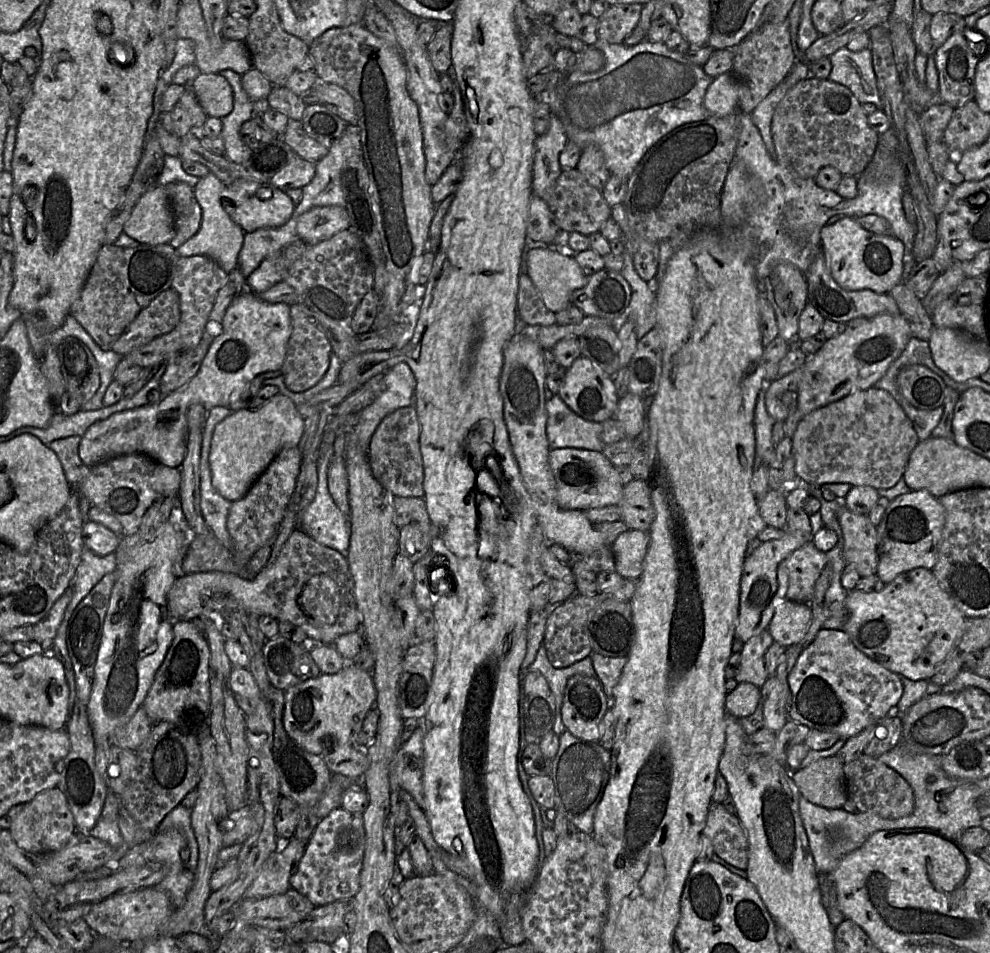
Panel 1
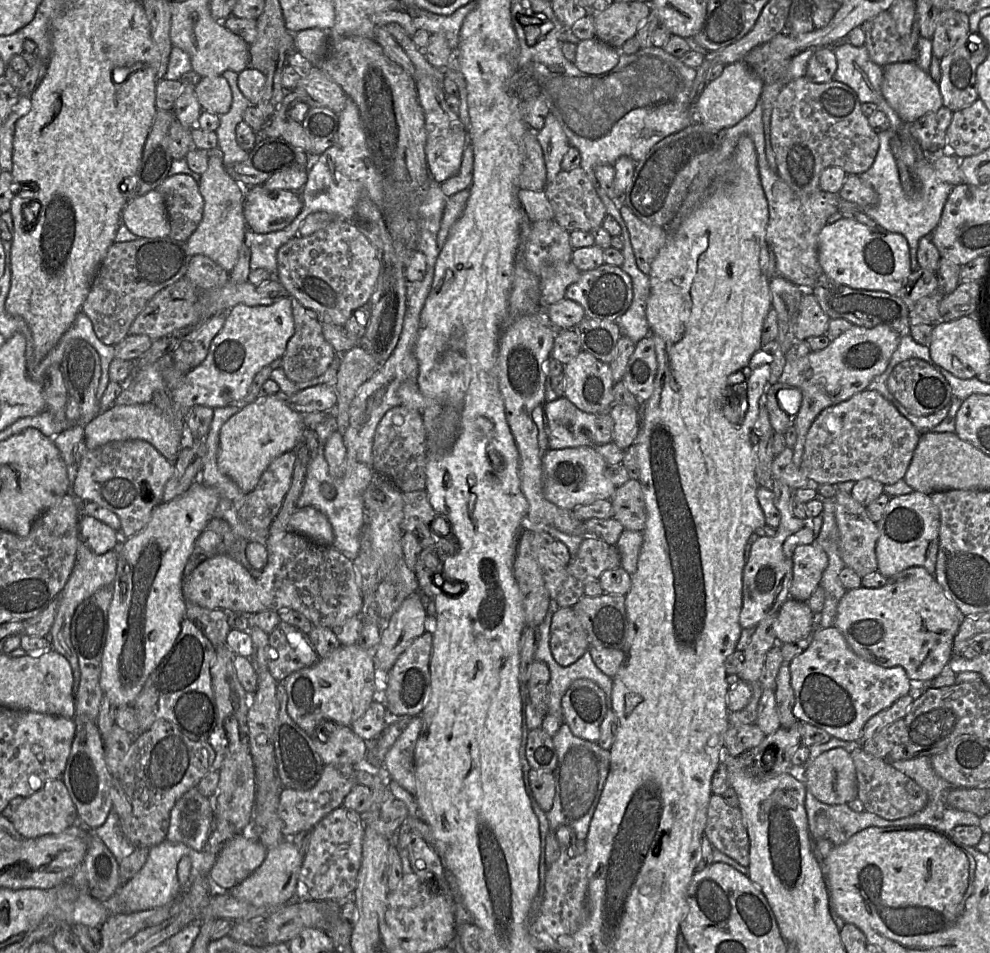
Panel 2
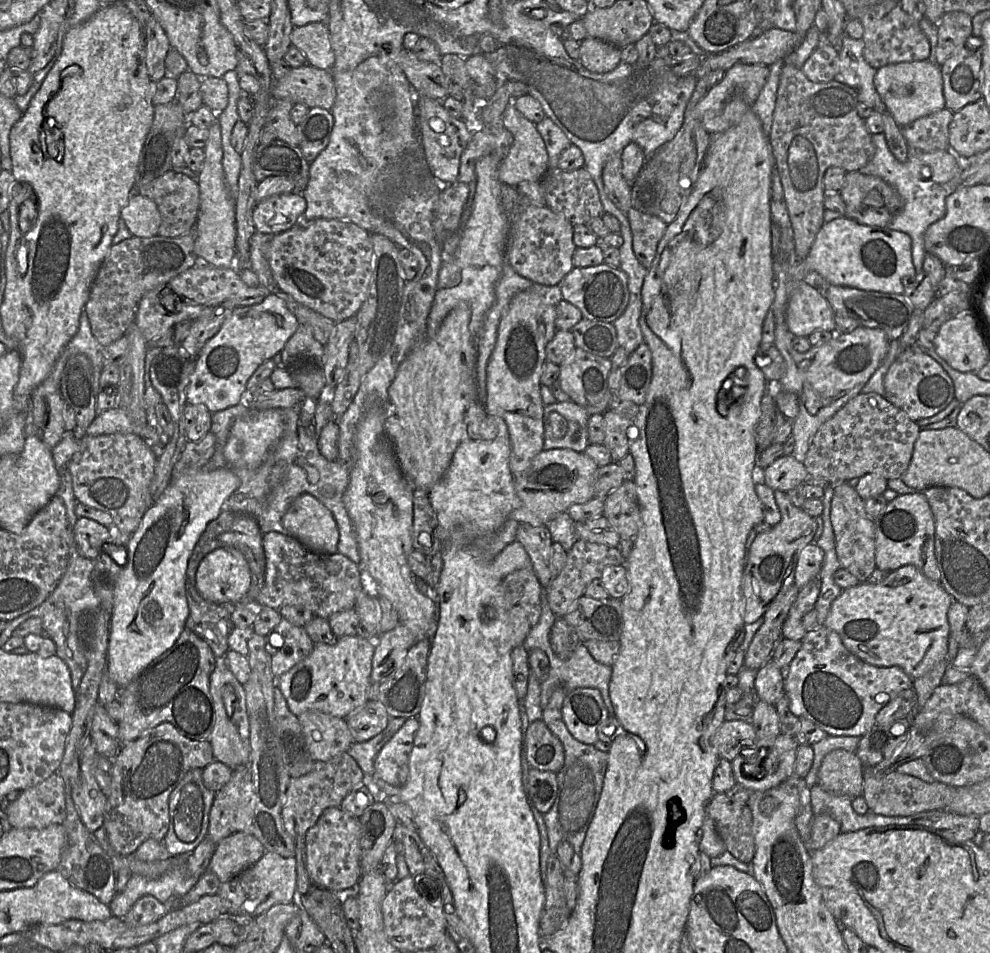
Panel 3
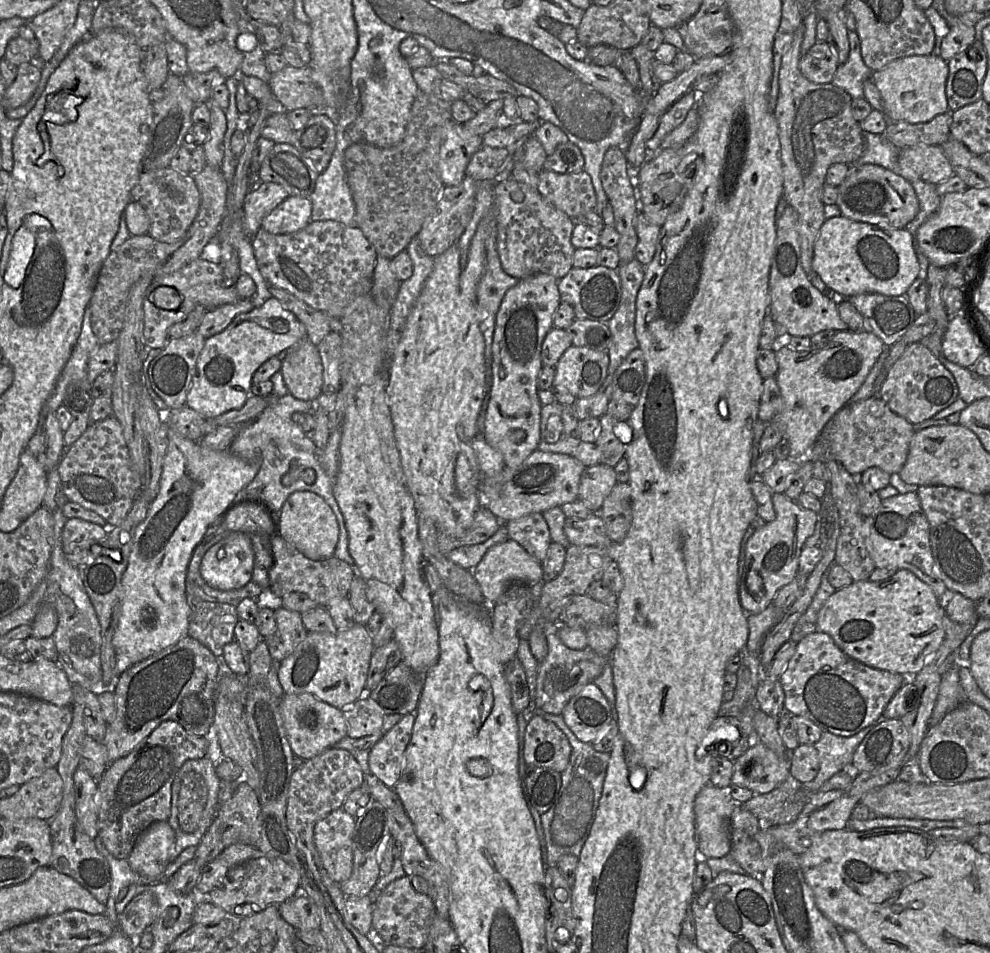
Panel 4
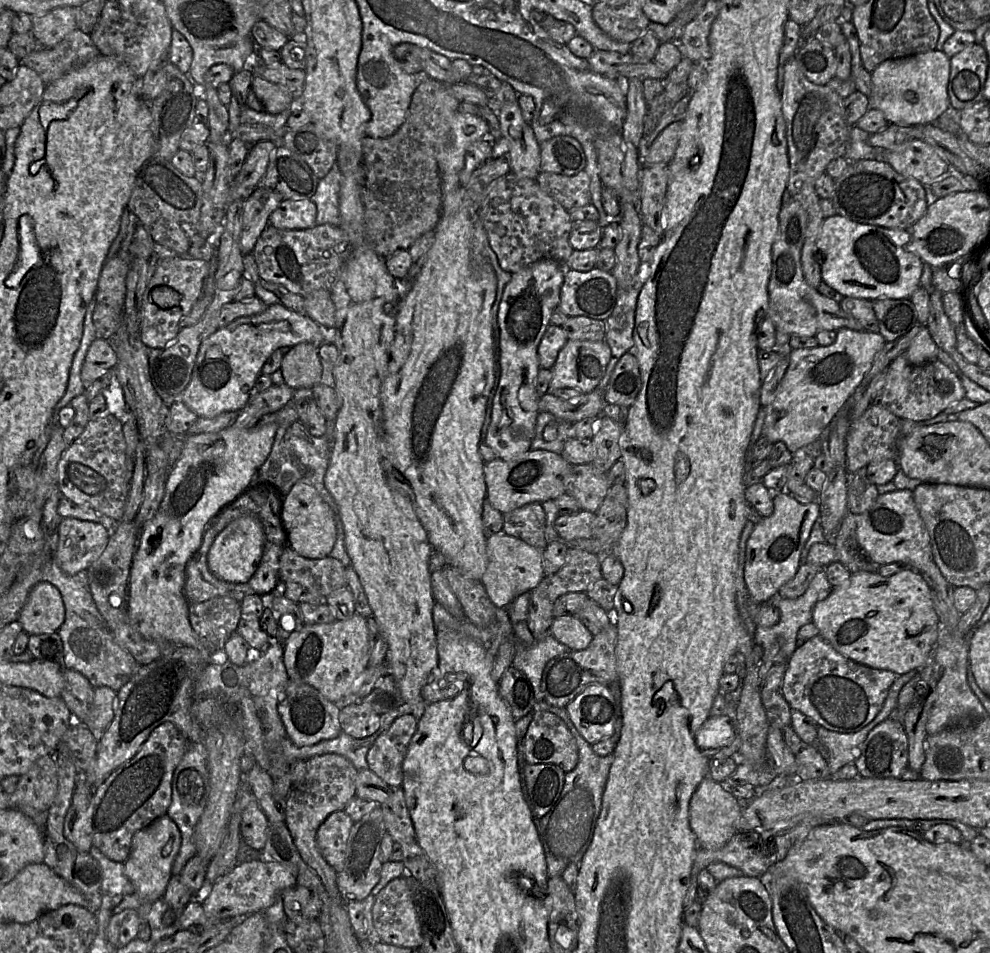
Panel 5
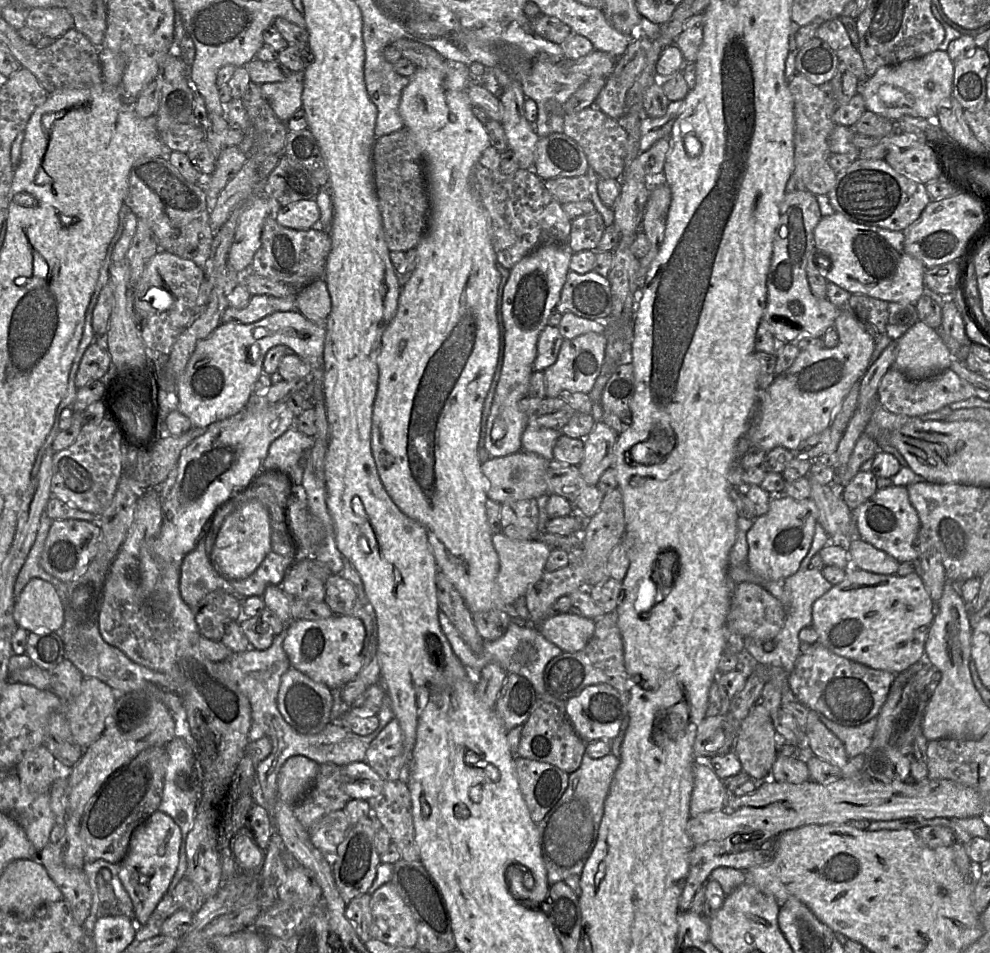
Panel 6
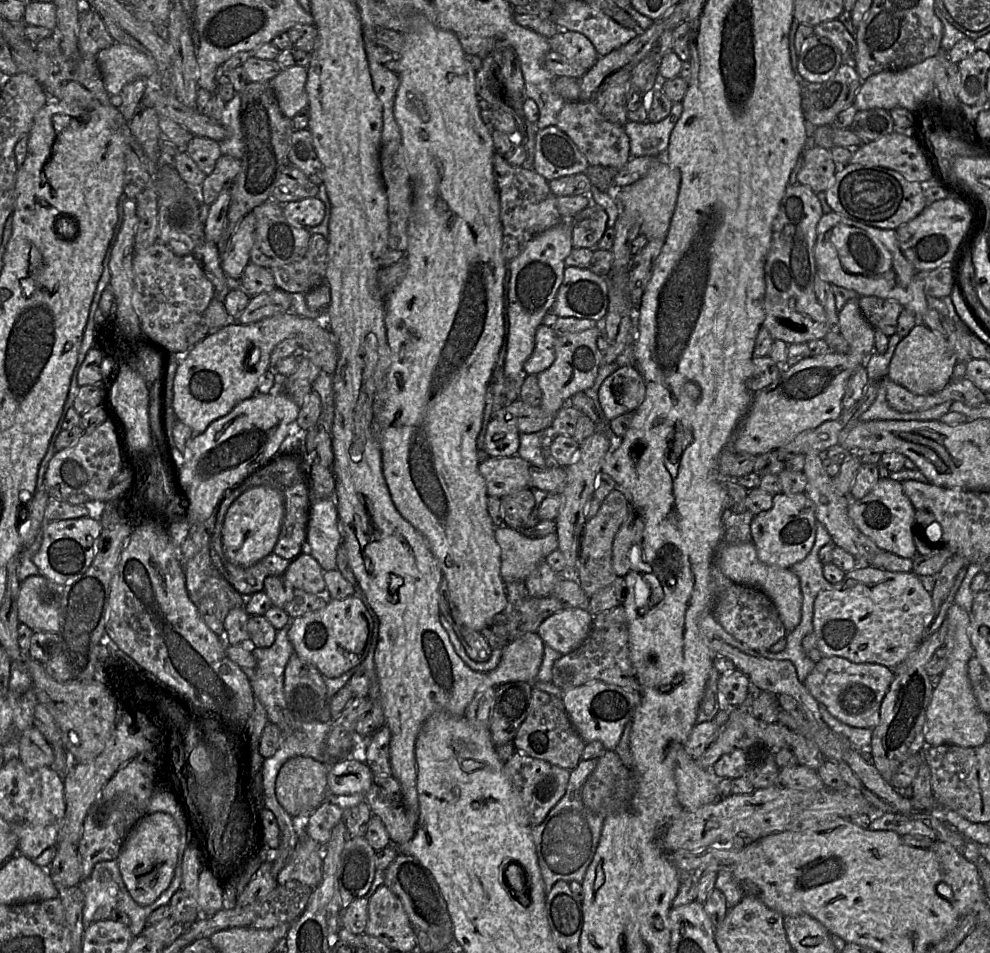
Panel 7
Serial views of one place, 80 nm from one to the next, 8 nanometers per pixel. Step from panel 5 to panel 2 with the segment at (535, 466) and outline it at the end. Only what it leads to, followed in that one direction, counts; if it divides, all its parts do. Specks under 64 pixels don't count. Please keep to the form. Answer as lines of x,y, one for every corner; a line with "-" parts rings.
593,446
549,449
542,462
544,496
561,509
574,510
597,500
610,500
617,488
607,478
608,465

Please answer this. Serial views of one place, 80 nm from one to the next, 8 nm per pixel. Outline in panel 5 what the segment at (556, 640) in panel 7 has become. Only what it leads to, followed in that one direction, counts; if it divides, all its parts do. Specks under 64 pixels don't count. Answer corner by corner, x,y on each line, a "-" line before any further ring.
561,616
554,618
549,628
560,643
571,650
584,650
592,642
593,635
577,616

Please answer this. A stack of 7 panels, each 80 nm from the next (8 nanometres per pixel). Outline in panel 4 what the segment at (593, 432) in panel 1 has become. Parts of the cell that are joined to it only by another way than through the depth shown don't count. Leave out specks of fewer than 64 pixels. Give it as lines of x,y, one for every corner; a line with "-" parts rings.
558,402
543,405
537,450
571,455
581,442
574,435
578,423
579,420
566,405

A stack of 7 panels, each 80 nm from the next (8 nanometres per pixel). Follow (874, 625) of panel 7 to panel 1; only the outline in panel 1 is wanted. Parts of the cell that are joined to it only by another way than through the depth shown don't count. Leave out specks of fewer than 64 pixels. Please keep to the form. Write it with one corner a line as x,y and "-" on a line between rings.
917,567
899,574
878,592
853,589
845,599
848,620
844,631
853,644
873,661
910,680
929,680
961,636
966,620
949,594
940,586
932,570

